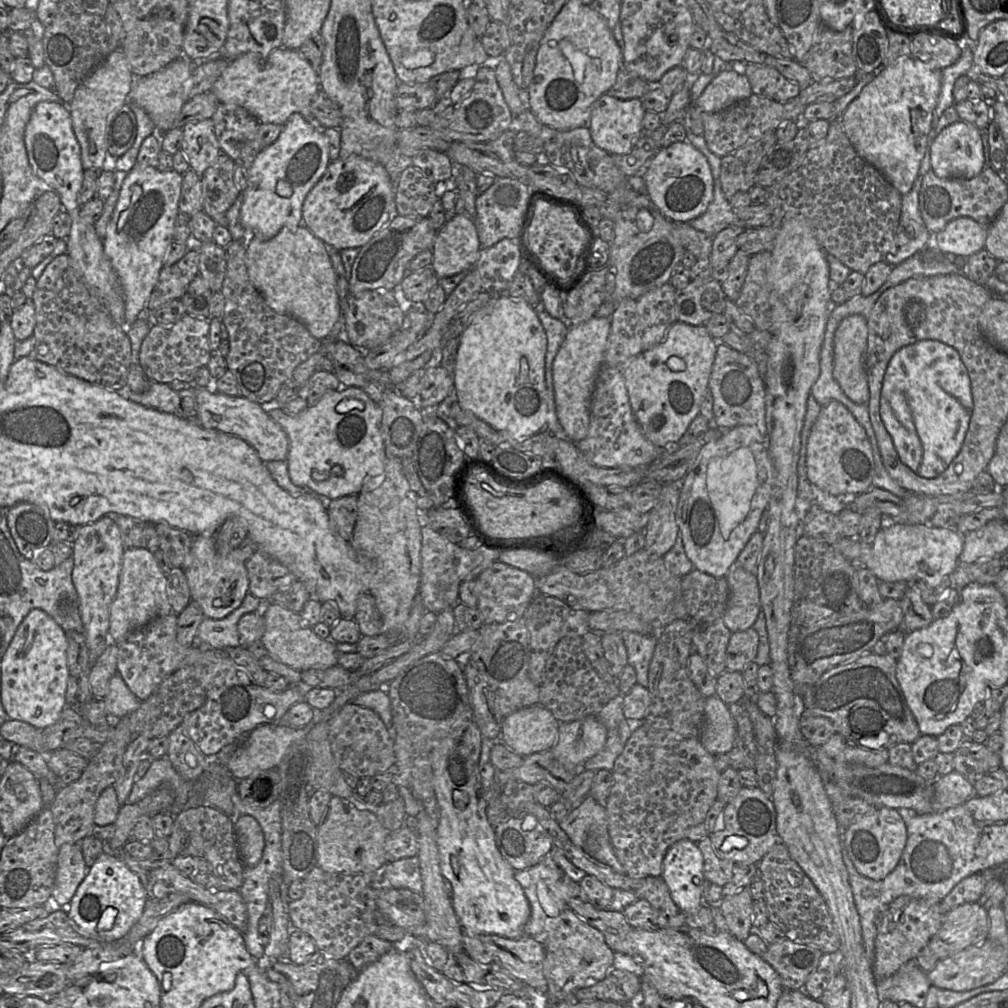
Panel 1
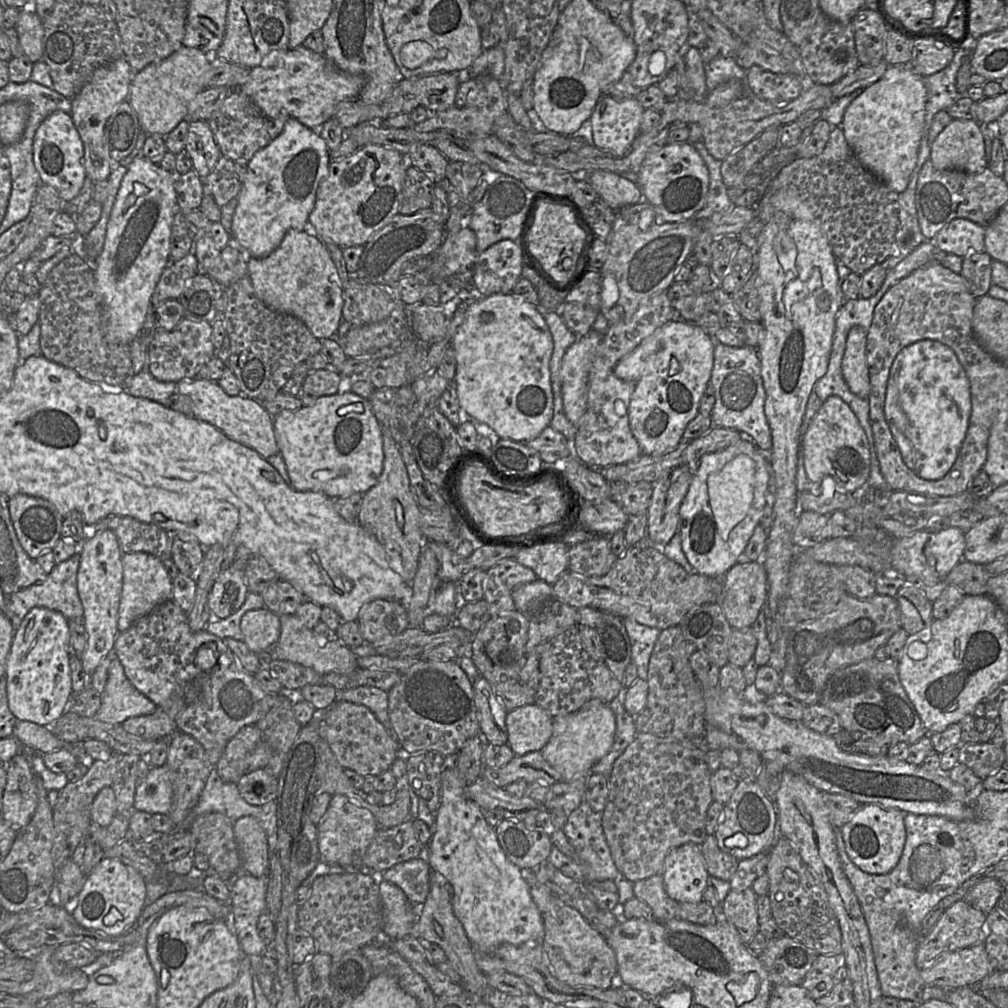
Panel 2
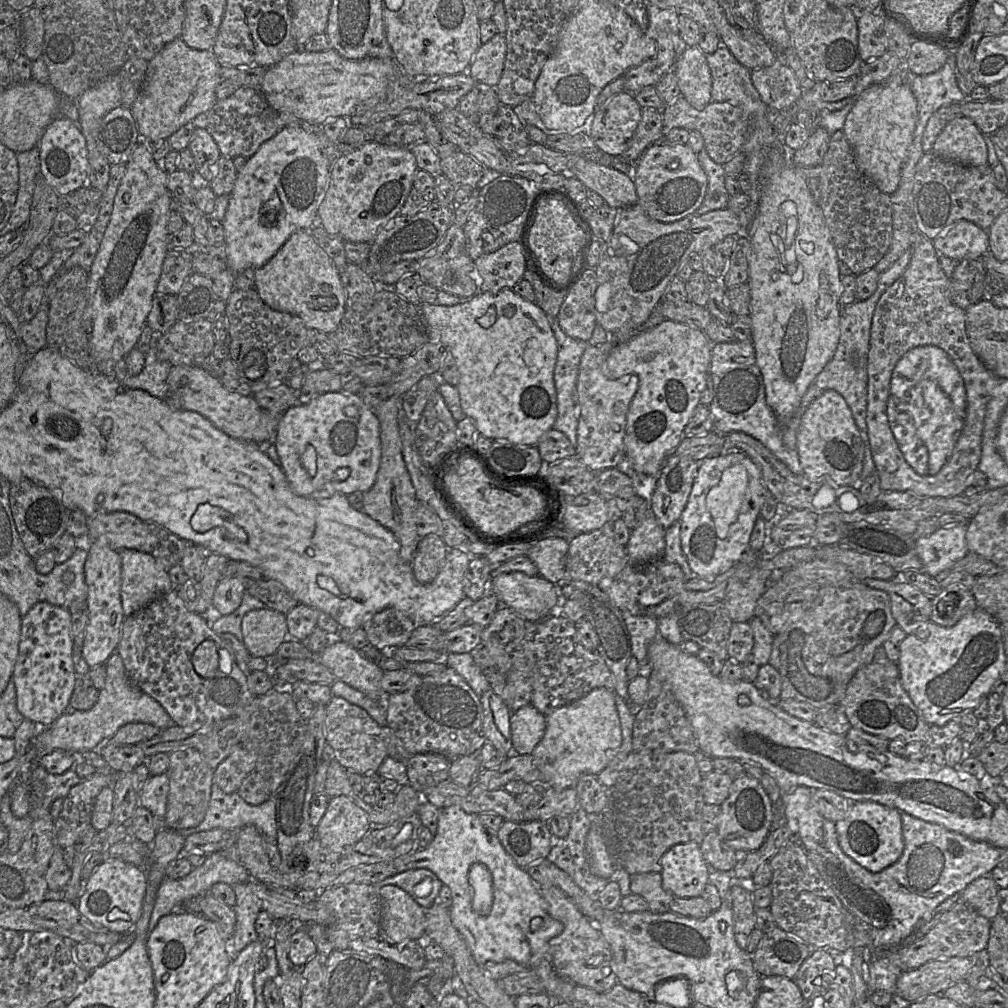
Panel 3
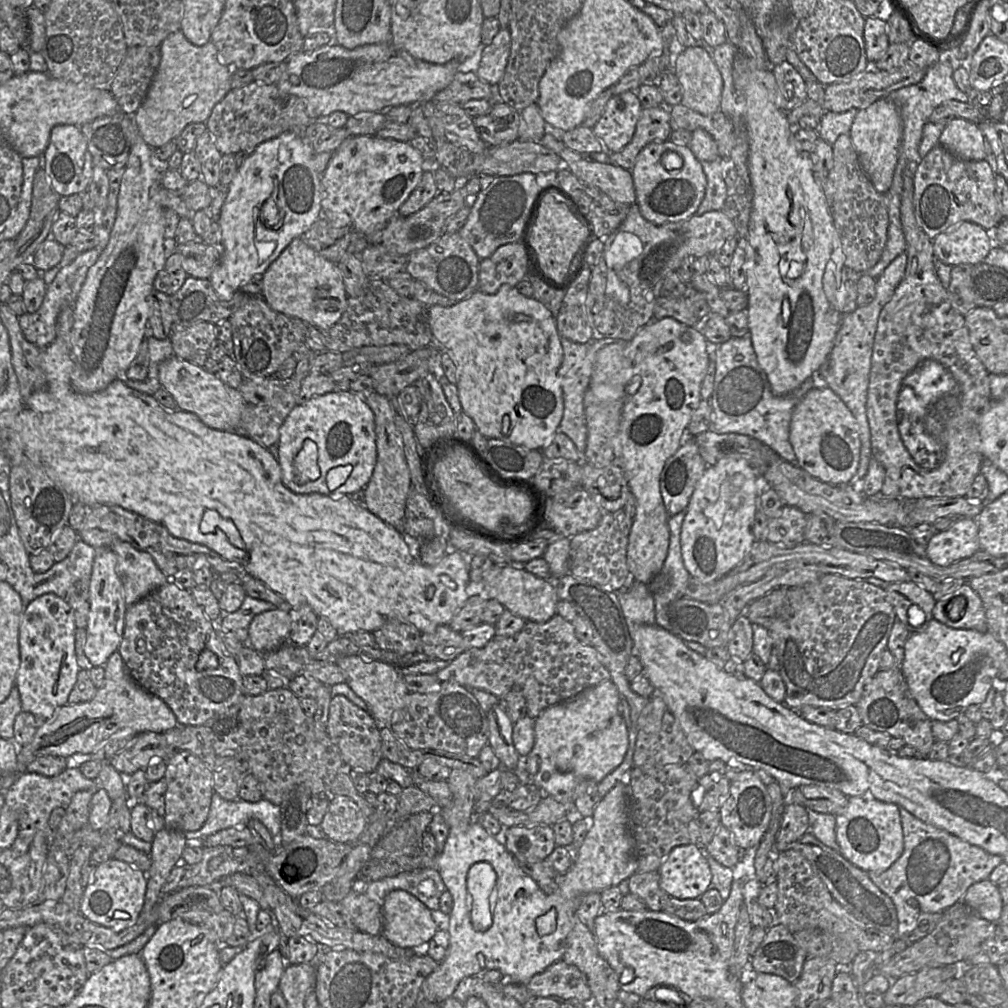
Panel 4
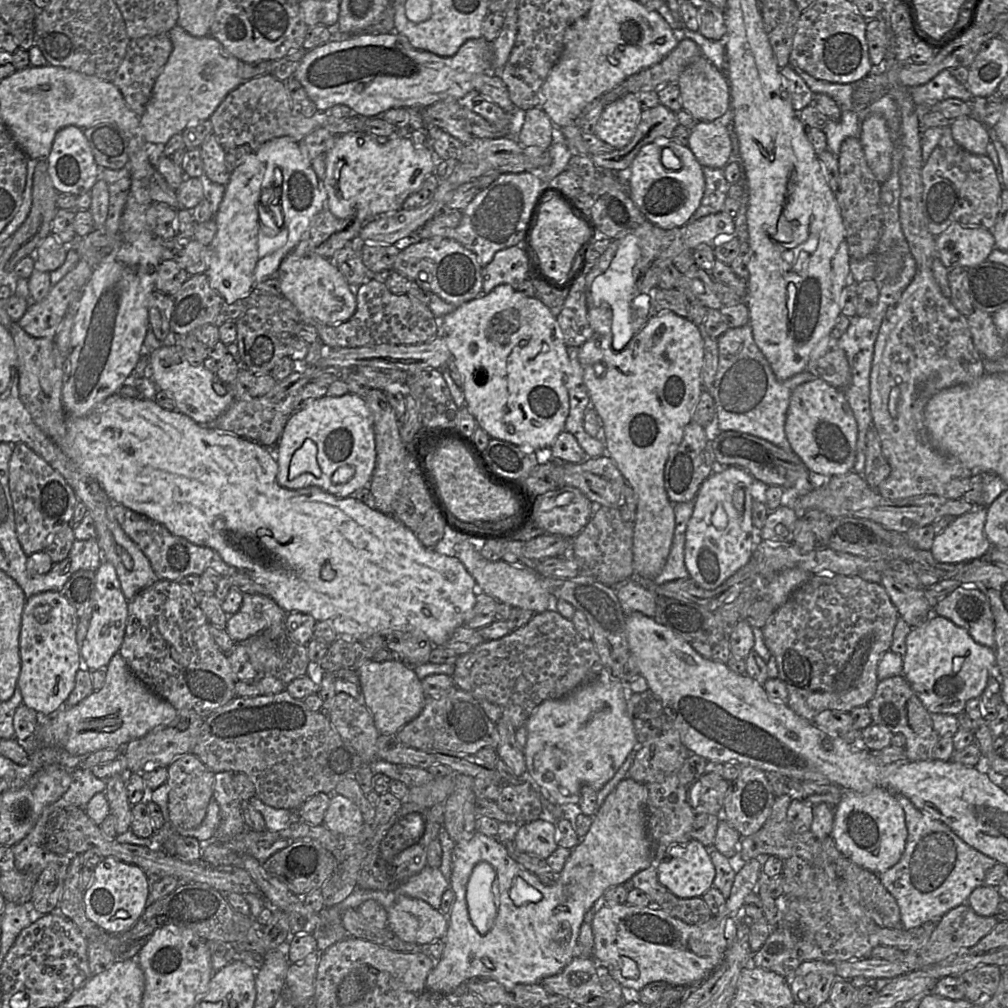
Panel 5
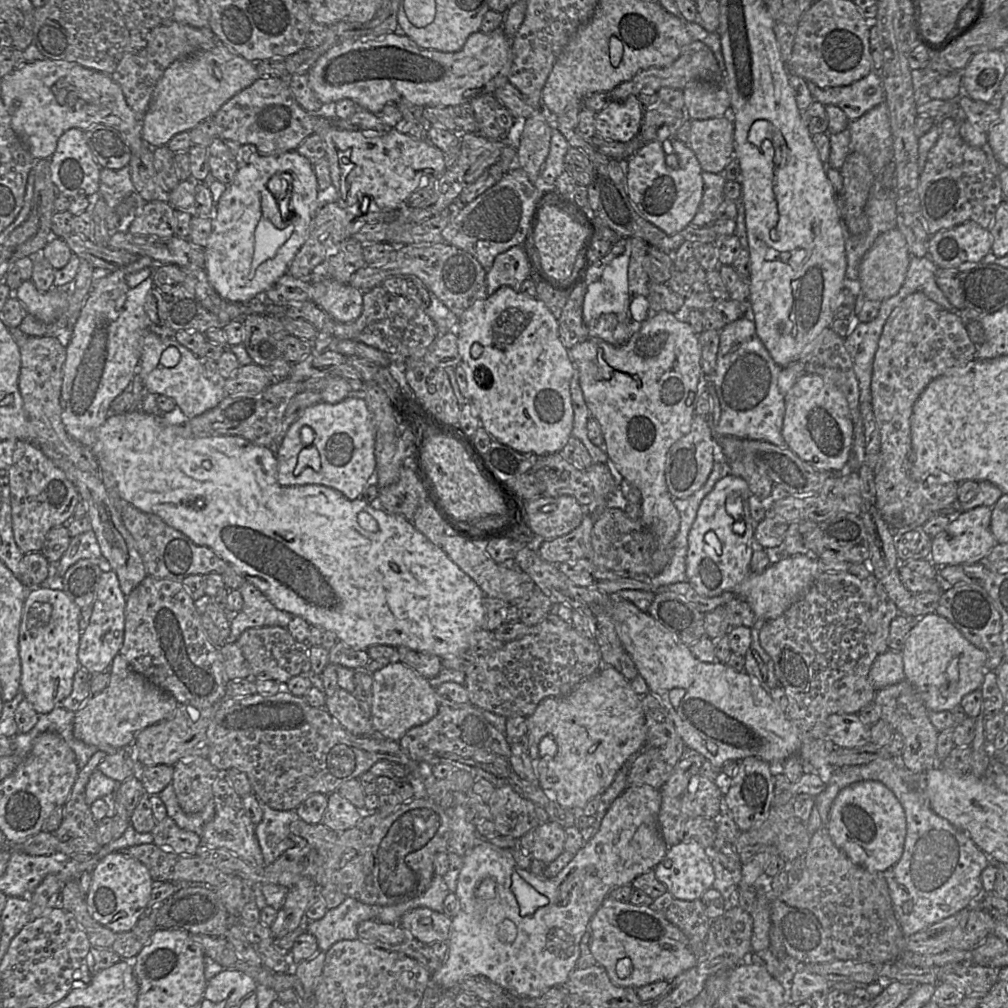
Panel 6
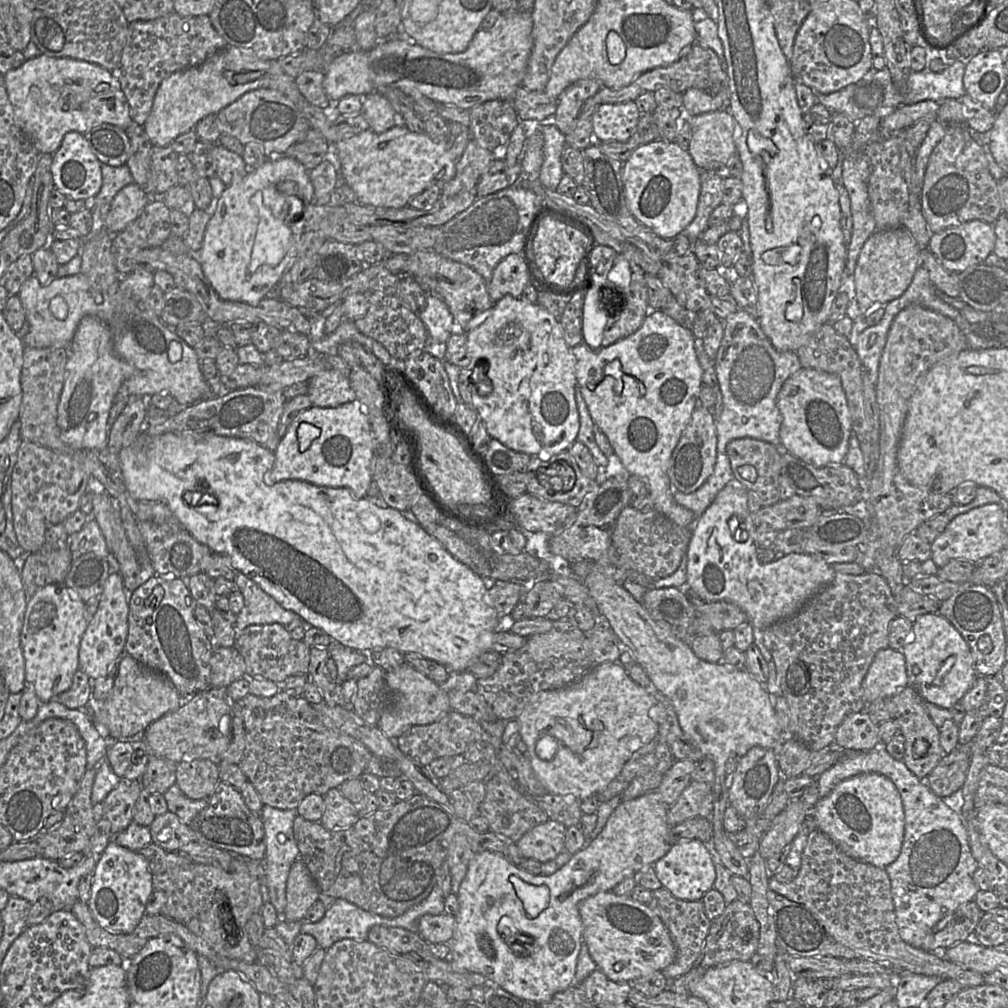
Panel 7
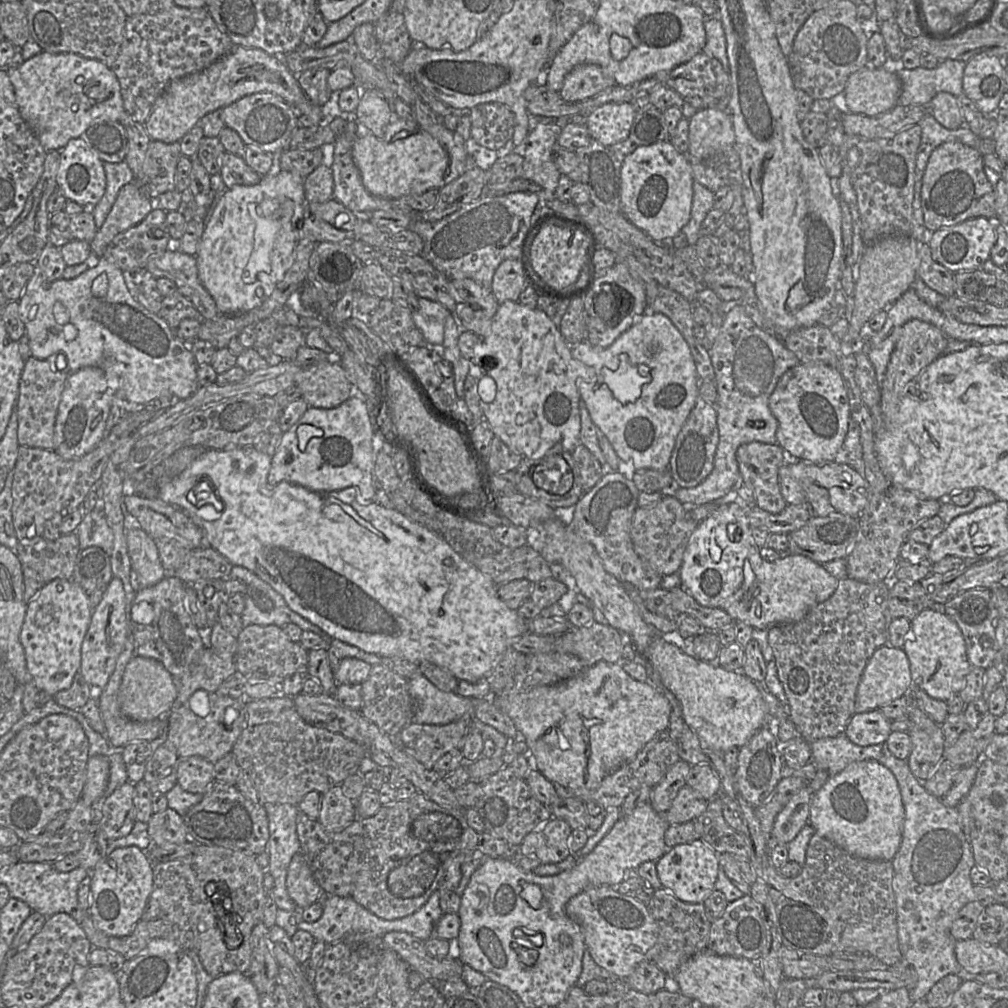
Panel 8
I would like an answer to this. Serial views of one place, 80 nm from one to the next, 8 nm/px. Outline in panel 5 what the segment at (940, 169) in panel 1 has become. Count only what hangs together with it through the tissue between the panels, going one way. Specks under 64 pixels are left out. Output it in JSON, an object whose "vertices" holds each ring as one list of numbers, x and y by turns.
{"vertices":[[958,117,950,124,954,140,966,151,977,155,987,155,990,136,988,127,976,118]]}

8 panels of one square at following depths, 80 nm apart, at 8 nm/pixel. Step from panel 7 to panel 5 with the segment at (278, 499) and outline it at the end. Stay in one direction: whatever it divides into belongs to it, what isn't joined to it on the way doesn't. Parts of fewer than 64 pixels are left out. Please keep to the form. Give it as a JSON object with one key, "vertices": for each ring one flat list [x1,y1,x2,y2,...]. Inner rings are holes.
{"vertices":[[115,393,87,416,67,416,66,434,60,443,55,444,79,469,97,480,113,502,120,503,162,524,175,536,215,550,227,564,235,567,237,571,246,573,256,583,264,586,267,596,285,612,300,612,312,616,317,622,327,622,339,637,353,637,358,640,373,634,385,636,393,631,422,632,433,646,440,646,449,639,457,627,463,625,466,614,475,604,476,595,482,592,477,591,475,580,458,558,424,547,415,533,393,515,386,515,377,509,371,509,352,497,335,497,318,487,298,490,281,487,277,482,278,463,263,446,233,433,202,427,177,410,163,409,154,399,126,398],[446,572,454,575,453,581,446,579]]}

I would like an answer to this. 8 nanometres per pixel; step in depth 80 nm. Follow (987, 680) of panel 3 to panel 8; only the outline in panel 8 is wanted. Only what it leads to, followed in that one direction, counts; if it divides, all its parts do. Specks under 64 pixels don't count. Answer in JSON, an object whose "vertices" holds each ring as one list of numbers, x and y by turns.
{"vertices":[[925,609,911,621,911,632,902,648,909,660,913,686,942,701,948,701,959,694,966,686,966,678,972,665,957,623,945,613]]}

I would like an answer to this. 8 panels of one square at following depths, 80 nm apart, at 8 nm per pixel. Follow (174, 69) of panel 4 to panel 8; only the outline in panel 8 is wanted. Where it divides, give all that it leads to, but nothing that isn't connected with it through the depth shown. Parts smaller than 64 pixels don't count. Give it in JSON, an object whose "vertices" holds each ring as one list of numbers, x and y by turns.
{"vertices":[[235,46,209,67,172,80,157,98,144,126,151,141,176,143,200,124,200,120,208,113,260,92,270,92,281,97,291,105,297,118,308,114,314,105,301,89,297,75,289,71,281,56,272,56,257,48]]}

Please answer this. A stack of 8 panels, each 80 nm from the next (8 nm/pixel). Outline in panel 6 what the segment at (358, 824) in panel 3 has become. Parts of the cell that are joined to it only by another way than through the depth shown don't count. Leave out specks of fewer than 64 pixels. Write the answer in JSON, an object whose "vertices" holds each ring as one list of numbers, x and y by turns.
{"vertices":[[335,791,328,795,322,823,334,831,344,831,356,826,362,816,363,811]]}

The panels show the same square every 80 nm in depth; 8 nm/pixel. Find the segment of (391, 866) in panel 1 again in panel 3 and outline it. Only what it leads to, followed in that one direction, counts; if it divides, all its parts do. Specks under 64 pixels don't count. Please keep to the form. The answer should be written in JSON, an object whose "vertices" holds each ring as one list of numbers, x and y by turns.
{"vertices":[[419,868,388,877,374,886,379,894,385,885,394,885,406,891,424,909,429,909,439,895,442,882,428,869]]}

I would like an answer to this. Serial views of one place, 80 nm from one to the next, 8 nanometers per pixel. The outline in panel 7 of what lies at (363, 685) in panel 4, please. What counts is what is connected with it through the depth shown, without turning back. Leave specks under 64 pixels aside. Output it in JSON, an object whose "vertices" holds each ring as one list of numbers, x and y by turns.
{"vertices":[[407,662,394,670,386,671,385,680,390,701,381,713,377,726,391,740,396,740,412,726,439,721,452,710,448,692]]}

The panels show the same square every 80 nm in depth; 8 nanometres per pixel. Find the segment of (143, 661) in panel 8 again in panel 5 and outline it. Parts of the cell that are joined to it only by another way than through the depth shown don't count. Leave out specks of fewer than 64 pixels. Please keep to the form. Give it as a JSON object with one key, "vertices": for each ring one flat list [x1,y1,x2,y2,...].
{"vertices":[[118,652,105,668,105,674,103,687,79,704,40,717,36,729,38,745,58,747,74,756,87,756,103,749,123,750,130,741,166,727,176,718,174,706,141,682]]}

